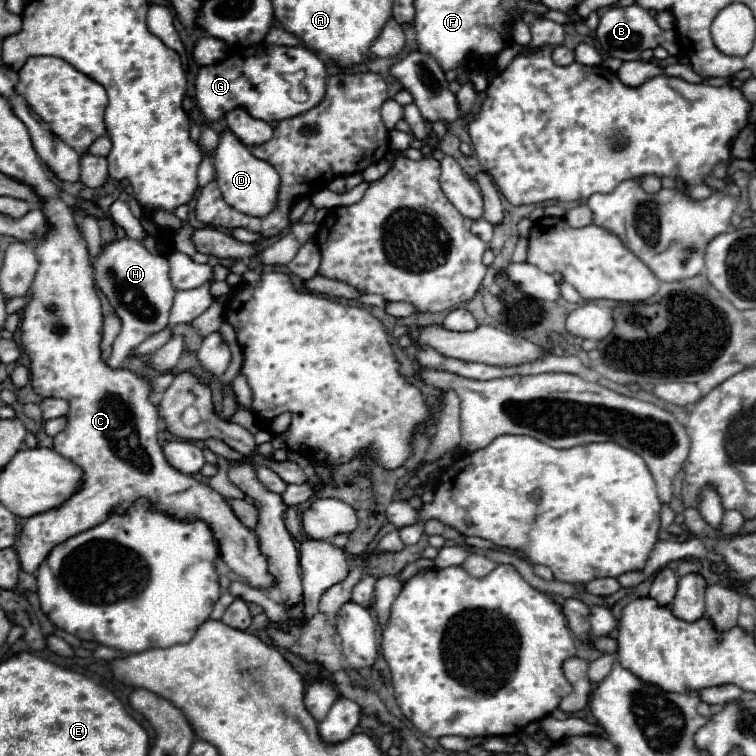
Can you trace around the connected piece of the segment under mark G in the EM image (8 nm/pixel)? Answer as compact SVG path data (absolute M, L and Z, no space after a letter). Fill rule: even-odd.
M259 44L239 54L233 54L219 64L203 66L195 78L195 100L197 100L197 108L209 122L217 122L223 114L235 108L245 108L249 116L265 122L279 122L303 114L311 110L315 104L319 104L319 100L323 100L325 82L327 82L327 72L323 62L317 58L317 54L313 54L305 46ZM297 70L305 70L303 86L309 94L307 102L301 104L289 98L289 92L283 90L285 86L277 86L277 76L283 76L285 72L297 72Z

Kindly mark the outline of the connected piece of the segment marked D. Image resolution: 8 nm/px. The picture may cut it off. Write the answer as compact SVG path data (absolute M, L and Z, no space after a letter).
M225 132L219 140L219 146L213 154L215 160L215 172L217 172L217 184L219 190L223 194L223 198L227 200L229 206L233 206L235 210L249 214L249 216L267 216L275 206L277 206L277 194L279 194L279 174L277 170L267 164L265 160L259 160L251 154L251 150L235 140L235 136L231 132Z

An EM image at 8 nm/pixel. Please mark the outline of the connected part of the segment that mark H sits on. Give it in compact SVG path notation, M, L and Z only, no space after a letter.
M125 236L105 244L99 256L93 258L93 278L95 286L107 296L115 314L123 322L123 328L113 342L113 354L107 360L107 366L117 370L123 368L131 348L139 346L145 338L167 326L169 310L175 296L175 288L169 278L169 262L165 256L151 254L141 244L141 240Z

